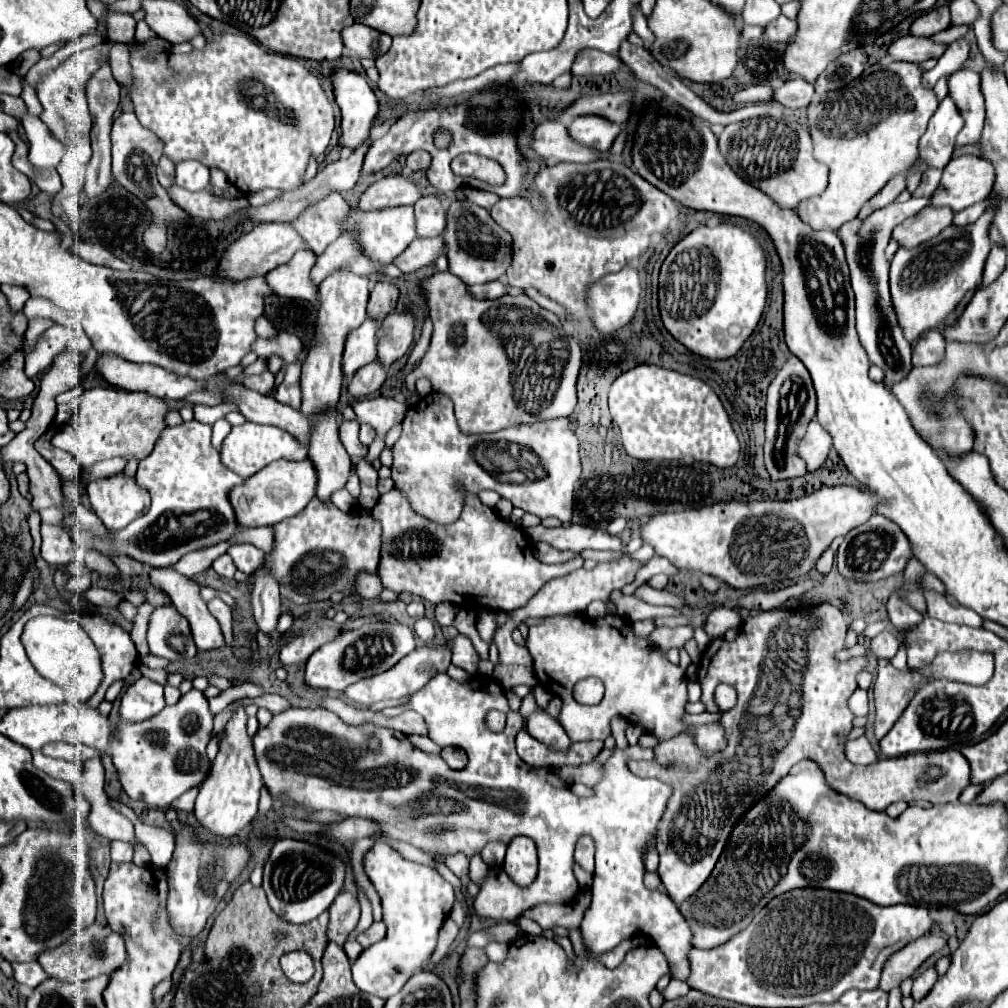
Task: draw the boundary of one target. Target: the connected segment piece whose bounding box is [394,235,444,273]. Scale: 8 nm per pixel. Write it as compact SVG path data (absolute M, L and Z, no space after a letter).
M434 237L434 239L416 239L408 245L408 249L404 249L404 253L400 253L400 257L394 259L394 265L402 271L402 273L412 273L424 265L430 265L436 261L438 251L444 249L444 239Z

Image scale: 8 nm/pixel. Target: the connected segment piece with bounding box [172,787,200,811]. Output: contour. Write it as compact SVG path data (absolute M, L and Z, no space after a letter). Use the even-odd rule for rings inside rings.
M196 787L196 789L188 789L182 797L178 797L178 799L172 803L172 807L176 807L176 809L184 809L184 811L192 811L192 809L194 809L196 795L198 795L198 789L200 789L200 787Z

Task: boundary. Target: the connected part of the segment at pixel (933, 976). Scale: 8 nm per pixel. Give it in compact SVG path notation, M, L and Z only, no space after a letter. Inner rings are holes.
M928 967L926 971L922 971L916 979L914 979L914 987L912 987L912 997L914 1001L920 1001L922 997L926 997L926 993L932 989L932 985L936 983L938 973L936 967Z

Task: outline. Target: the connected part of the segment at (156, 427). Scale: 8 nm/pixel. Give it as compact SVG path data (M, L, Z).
M94 387L80 397L80 407L74 417L58 431L52 439L54 447L68 451L80 467L90 467L96 461L112 459L112 457L126 457L130 459L144 459L152 453L152 445L156 437L160 437L162 429L166 427L166 403L158 397L148 393L128 393L128 391L106 391L102 387Z

